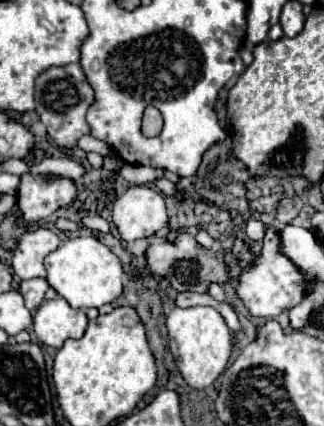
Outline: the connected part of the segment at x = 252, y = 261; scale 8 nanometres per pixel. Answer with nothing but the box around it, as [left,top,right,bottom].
[233,227,305,319]

